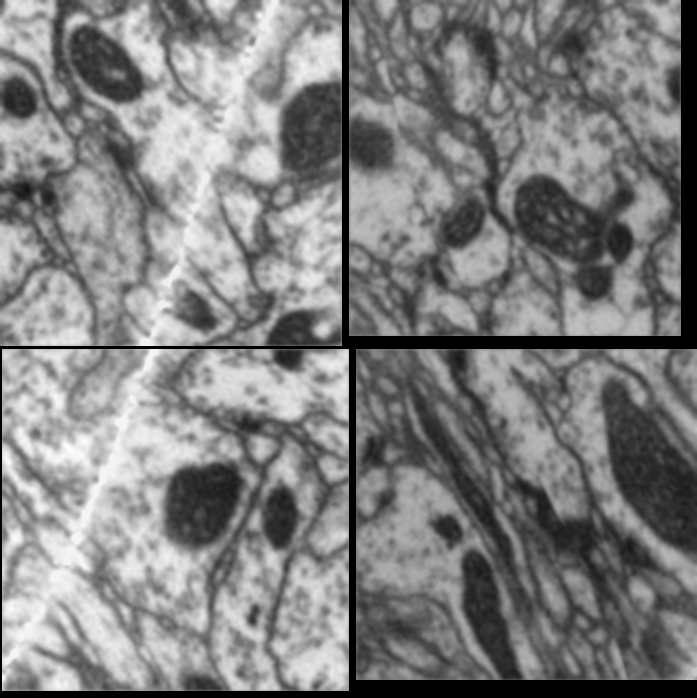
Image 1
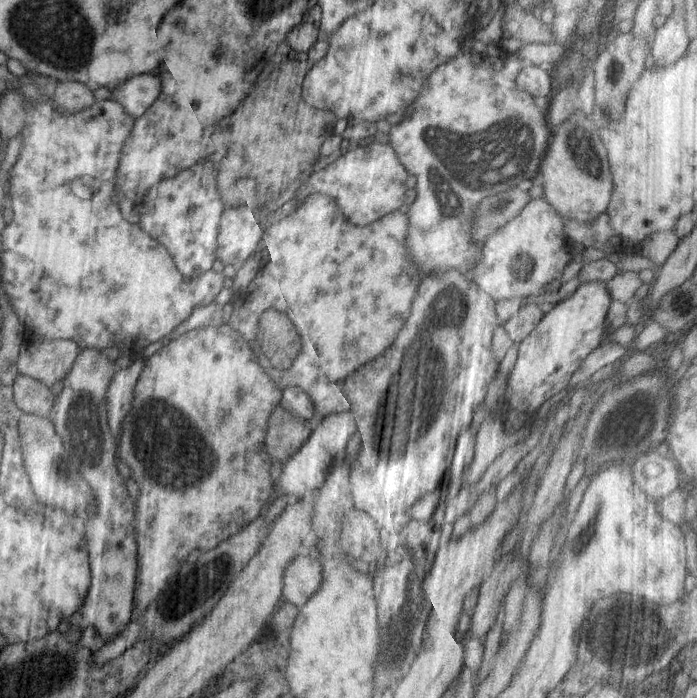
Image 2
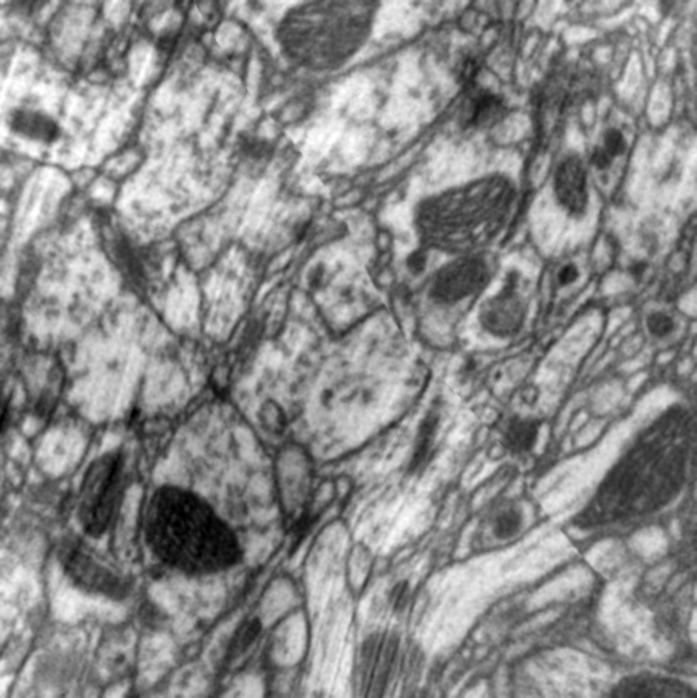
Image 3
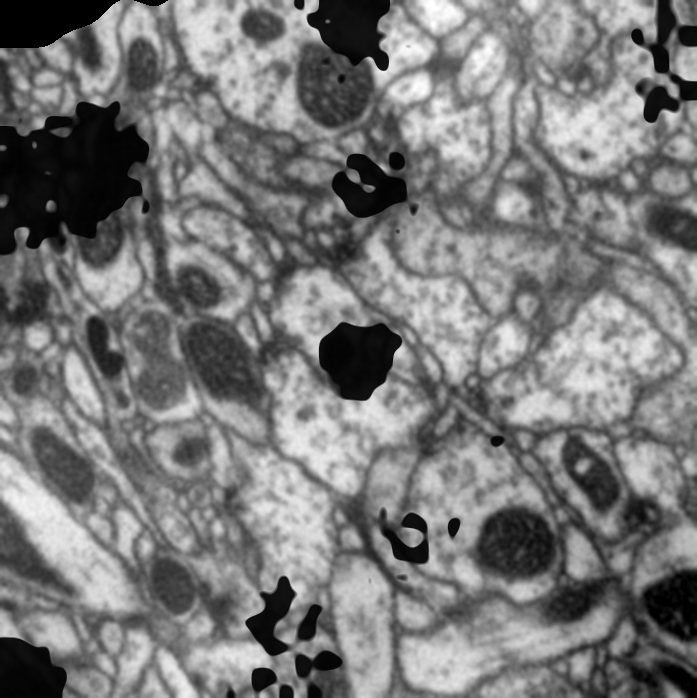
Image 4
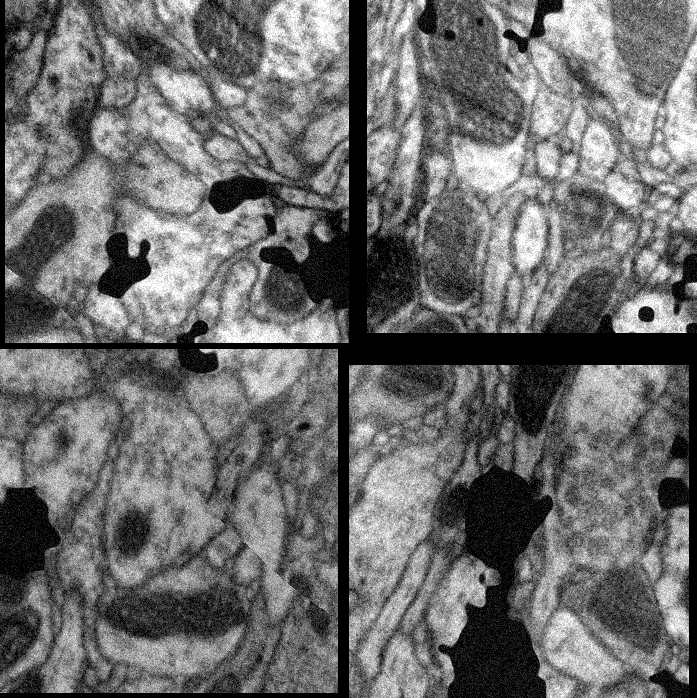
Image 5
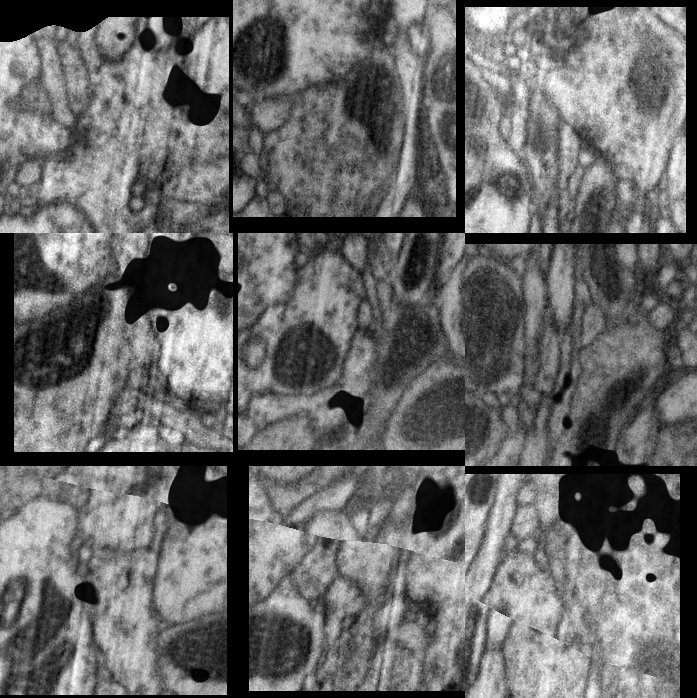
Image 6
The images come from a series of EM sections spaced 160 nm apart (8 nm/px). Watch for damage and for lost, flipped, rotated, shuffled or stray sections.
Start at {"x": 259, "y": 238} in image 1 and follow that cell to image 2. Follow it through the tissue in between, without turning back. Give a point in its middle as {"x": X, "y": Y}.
{"x": 139, "y": 95}

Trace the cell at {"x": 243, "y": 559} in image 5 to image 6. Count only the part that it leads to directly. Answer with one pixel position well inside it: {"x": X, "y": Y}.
{"x": 344, "y": 597}

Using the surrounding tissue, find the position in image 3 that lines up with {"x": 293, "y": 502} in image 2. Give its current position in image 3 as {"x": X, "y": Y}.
{"x": 291, "y": 569}

